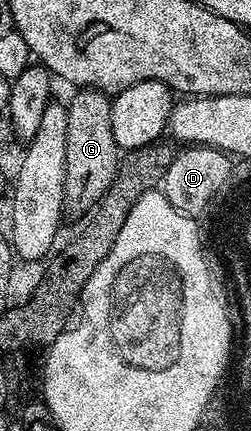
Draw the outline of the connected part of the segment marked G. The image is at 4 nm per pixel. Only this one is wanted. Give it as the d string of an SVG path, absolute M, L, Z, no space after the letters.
M81 89L73 100L68 100L67 113L67 173L65 174L65 206L84 216L92 212L107 193L117 172L119 148L115 133L111 133L110 96L96 89Z

